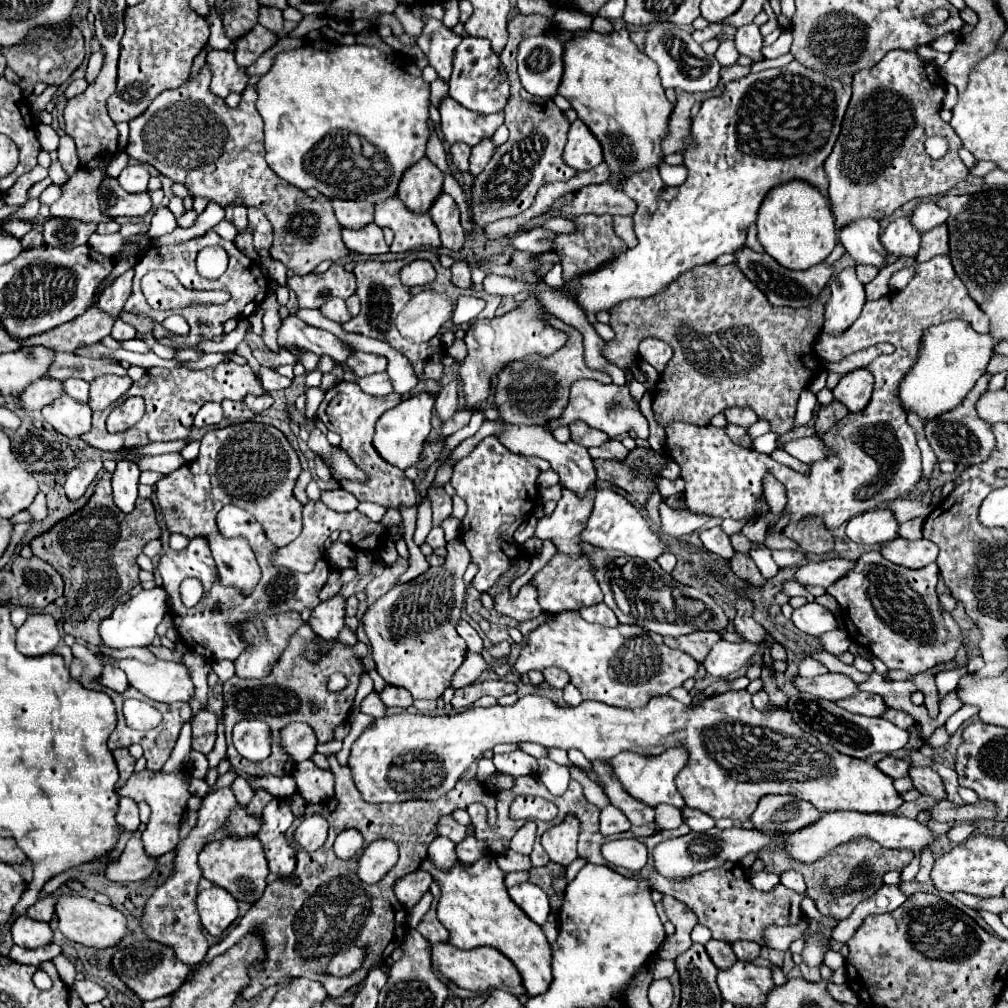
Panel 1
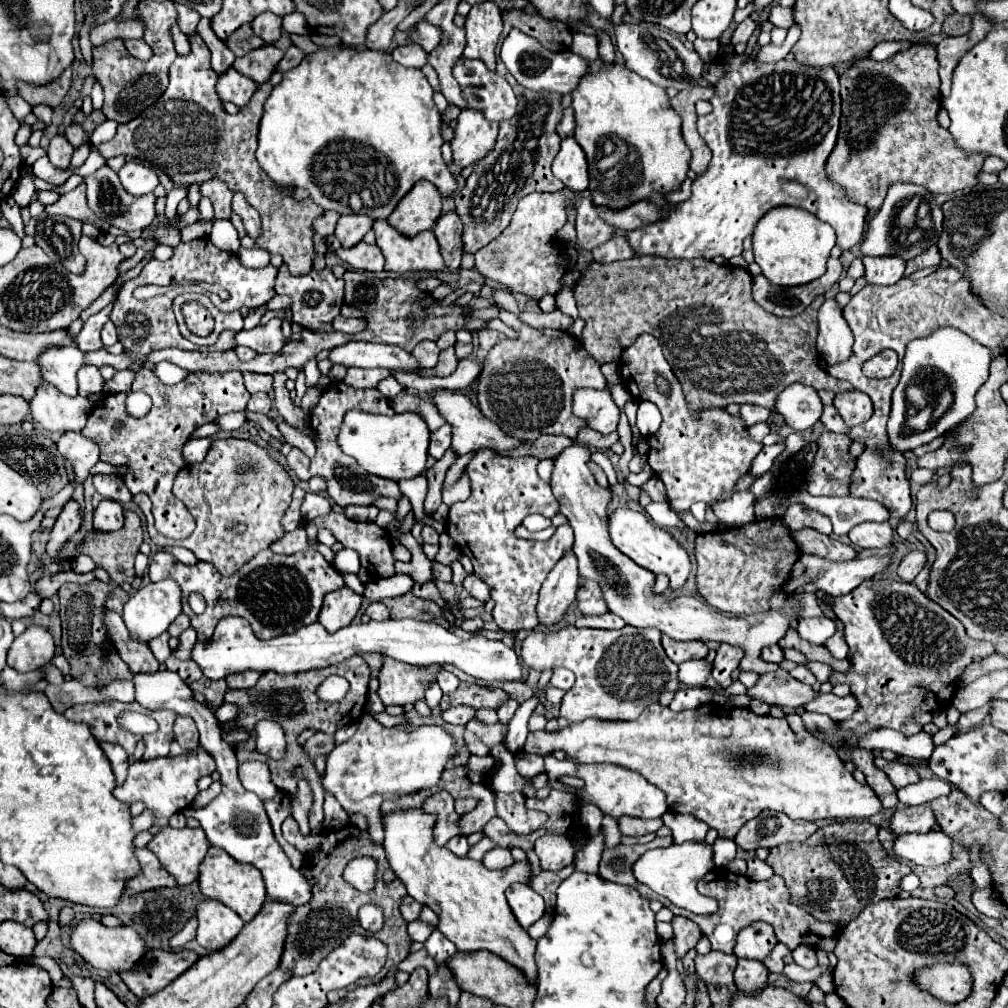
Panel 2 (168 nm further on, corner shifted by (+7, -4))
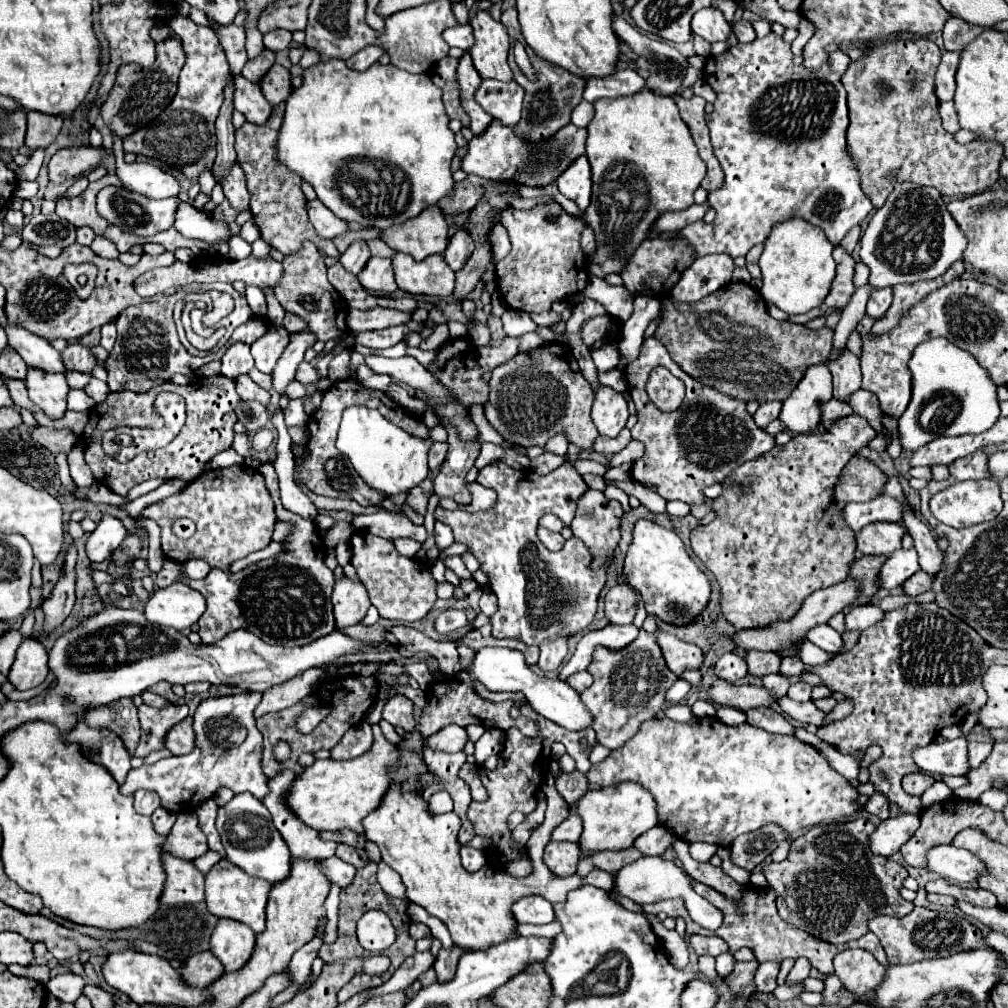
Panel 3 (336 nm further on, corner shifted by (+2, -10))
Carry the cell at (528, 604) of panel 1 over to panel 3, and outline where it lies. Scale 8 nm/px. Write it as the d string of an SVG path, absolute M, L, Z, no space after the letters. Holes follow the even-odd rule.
M493 462L481 470L477 482L485 488L493 488L497 492L497 502L491 510L477 511L469 514L465 510L441 510L435 508L435 520L453 528L457 542L469 544L473 556L481 560L481 570L491 578L491 590L499 598L499 610L491 616L493 636L495 638L517 638L527 646L539 646L545 640L553 638L571 638L577 632L583 632L595 618L597 598L607 582L609 566L601 570L593 570L593 558L585 558L587 552L549 552L537 540L537 522L543 514L555 514L564 523L571 523L577 510L577 500L587 490L587 484L577 474L577 470L565 462L553 474L539 476L533 470L513 470L503 462Z

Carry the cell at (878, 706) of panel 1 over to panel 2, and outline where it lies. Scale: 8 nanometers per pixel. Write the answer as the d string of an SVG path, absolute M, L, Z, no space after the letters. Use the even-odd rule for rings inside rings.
M822 694L812 700L812 704L806 704L804 710L812 710L812 712L822 712L832 716L834 720L848 720L856 710L858 710L858 700L850 694L850 696L836 696L836 694Z

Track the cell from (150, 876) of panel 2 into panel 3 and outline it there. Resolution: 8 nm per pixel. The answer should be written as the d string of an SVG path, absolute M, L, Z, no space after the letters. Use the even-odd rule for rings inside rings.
M163 854L163 866L167 872L167 882L163 888L161 904L199 904L205 900L203 880L205 876L195 868L193 862L173 858Z

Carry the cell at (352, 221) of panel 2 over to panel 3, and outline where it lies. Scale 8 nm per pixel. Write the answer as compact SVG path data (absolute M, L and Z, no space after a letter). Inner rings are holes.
M353 242L353 244L347 248L347 252L341 256L339 262L343 264L343 268L345 268L347 272L359 276L361 270L365 268L365 264L369 262L369 258L371 258L371 254L369 254L367 244L365 244L365 242Z

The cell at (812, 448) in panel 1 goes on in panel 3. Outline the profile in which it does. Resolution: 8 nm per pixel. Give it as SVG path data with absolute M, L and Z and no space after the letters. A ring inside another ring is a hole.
M933 338L933 342L921 344L909 362L913 374L913 398L905 414L899 418L899 438L901 438L901 448L905 452L913 452L917 450L917 446L925 446L925 442L931 442L933 438L939 436L981 434L997 422L999 418L999 400L995 392L997 386L989 382L989 376L985 374L985 370L981 370L981 366L977 364L975 358L971 358L969 352L959 350L947 340Z

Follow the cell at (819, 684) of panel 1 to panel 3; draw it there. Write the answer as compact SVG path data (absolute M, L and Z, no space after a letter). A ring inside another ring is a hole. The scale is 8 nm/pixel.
M715 680L709 690L709 700L717 706L733 706L739 710L749 710L755 706L771 706L777 708L777 700L771 698L767 688L757 688L757 686L737 686L737 684L727 684L725 680Z

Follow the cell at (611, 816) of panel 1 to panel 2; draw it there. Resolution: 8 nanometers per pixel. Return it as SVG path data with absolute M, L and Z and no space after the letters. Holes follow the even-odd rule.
M600 830L594 836L588 836L586 844L576 852L574 866L576 870L584 870L590 874L598 874L598 862L604 848L604 830Z

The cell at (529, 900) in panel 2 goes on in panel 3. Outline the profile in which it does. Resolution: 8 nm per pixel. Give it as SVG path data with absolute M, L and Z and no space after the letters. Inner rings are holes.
M525 896L511 908L519 924L549 924L555 920L553 904L543 896Z

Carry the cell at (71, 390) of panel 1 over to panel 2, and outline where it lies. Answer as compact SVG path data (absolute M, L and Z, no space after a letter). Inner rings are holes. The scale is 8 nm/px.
M50 348L40 356L40 368L44 372L44 380L56 386L62 394L66 396L76 396L78 394L78 384L76 384L76 372L84 366L86 352L80 348Z

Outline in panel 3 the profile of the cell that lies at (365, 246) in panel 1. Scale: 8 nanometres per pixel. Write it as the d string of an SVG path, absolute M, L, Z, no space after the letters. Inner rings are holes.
M371 258L365 270L359 274L363 288L377 292L377 294L393 294L397 290L393 278L393 266L389 258Z

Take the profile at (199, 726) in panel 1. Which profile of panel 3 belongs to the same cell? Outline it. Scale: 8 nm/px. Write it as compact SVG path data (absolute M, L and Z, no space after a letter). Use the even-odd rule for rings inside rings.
M191 716L181 720L177 726L173 726L169 730L169 734L165 736L165 746L175 756L189 754L189 750L193 750L195 734L193 734L193 718Z

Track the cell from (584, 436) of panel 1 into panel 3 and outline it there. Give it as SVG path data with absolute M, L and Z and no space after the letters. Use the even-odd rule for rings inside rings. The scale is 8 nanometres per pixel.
M623 428L617 438L599 436L597 442L593 444L593 450L595 450L597 454L603 454L603 456L607 456L607 454L617 454L617 452L621 452L629 442L631 442L631 432L629 432L629 428Z

